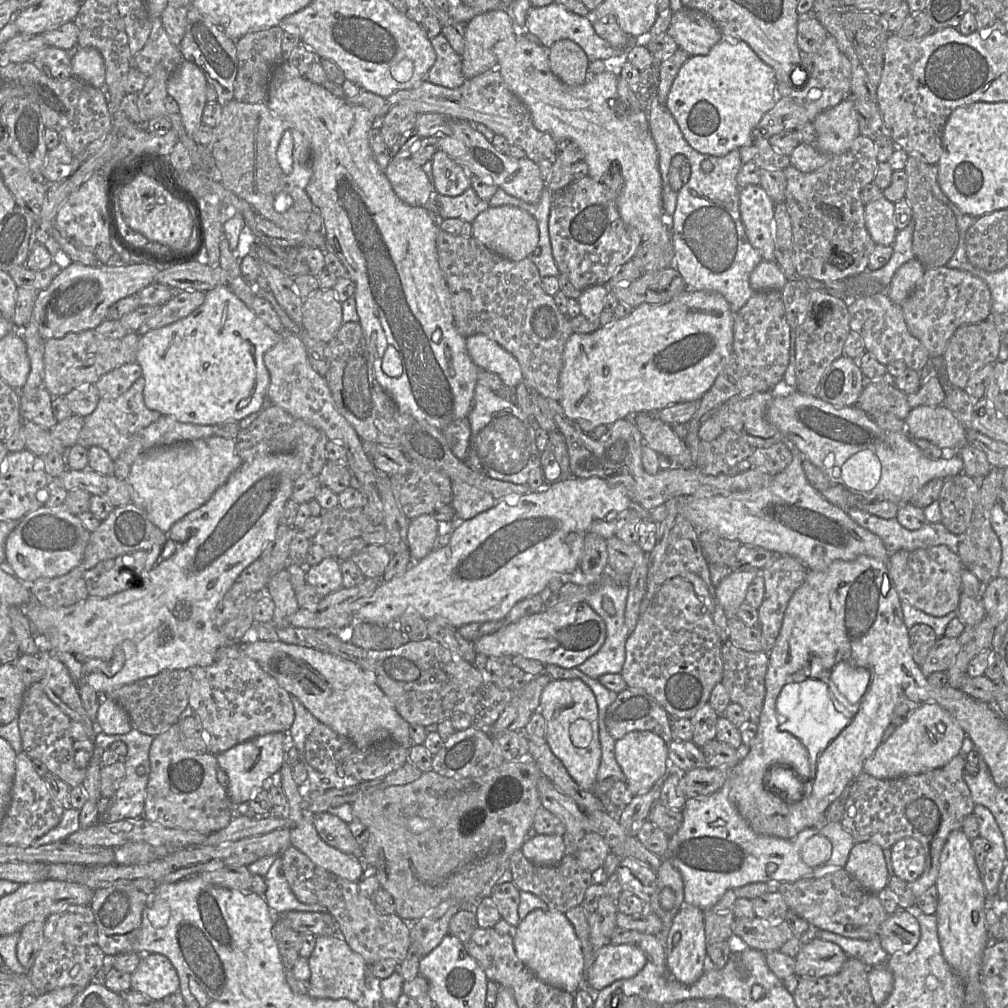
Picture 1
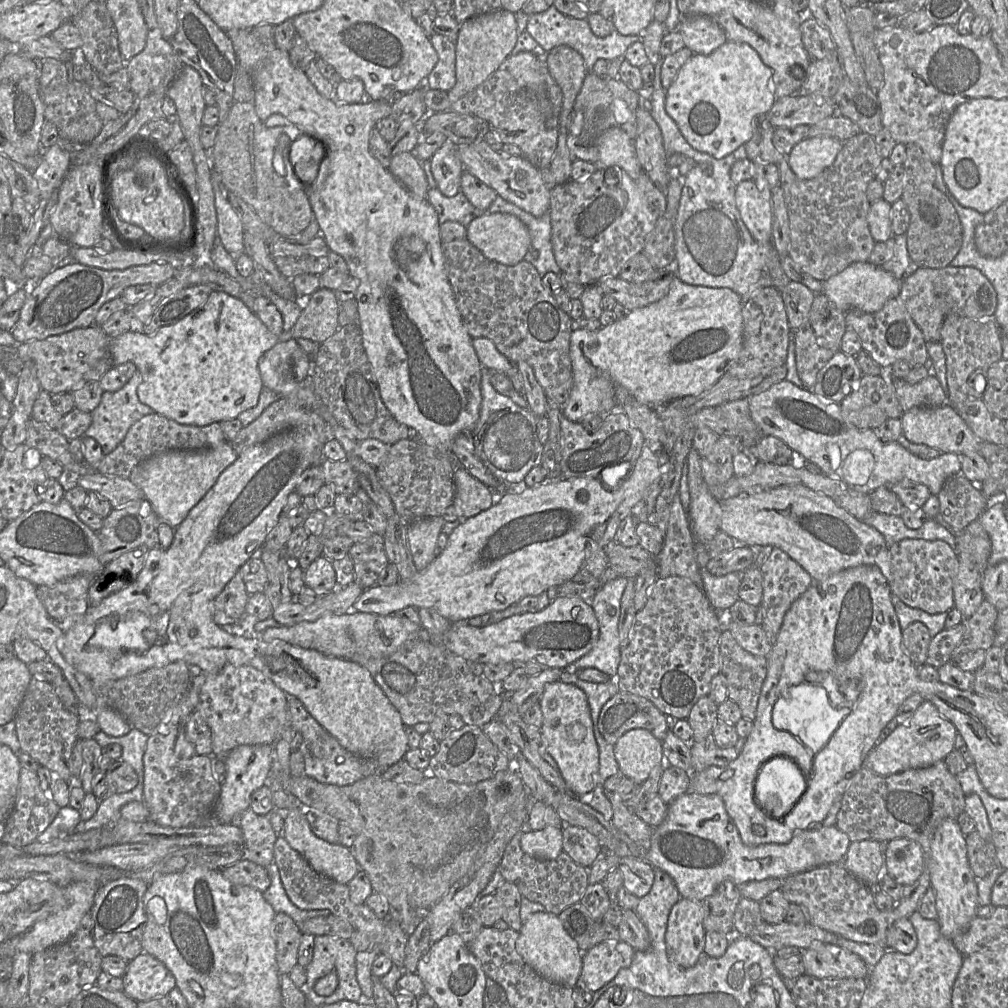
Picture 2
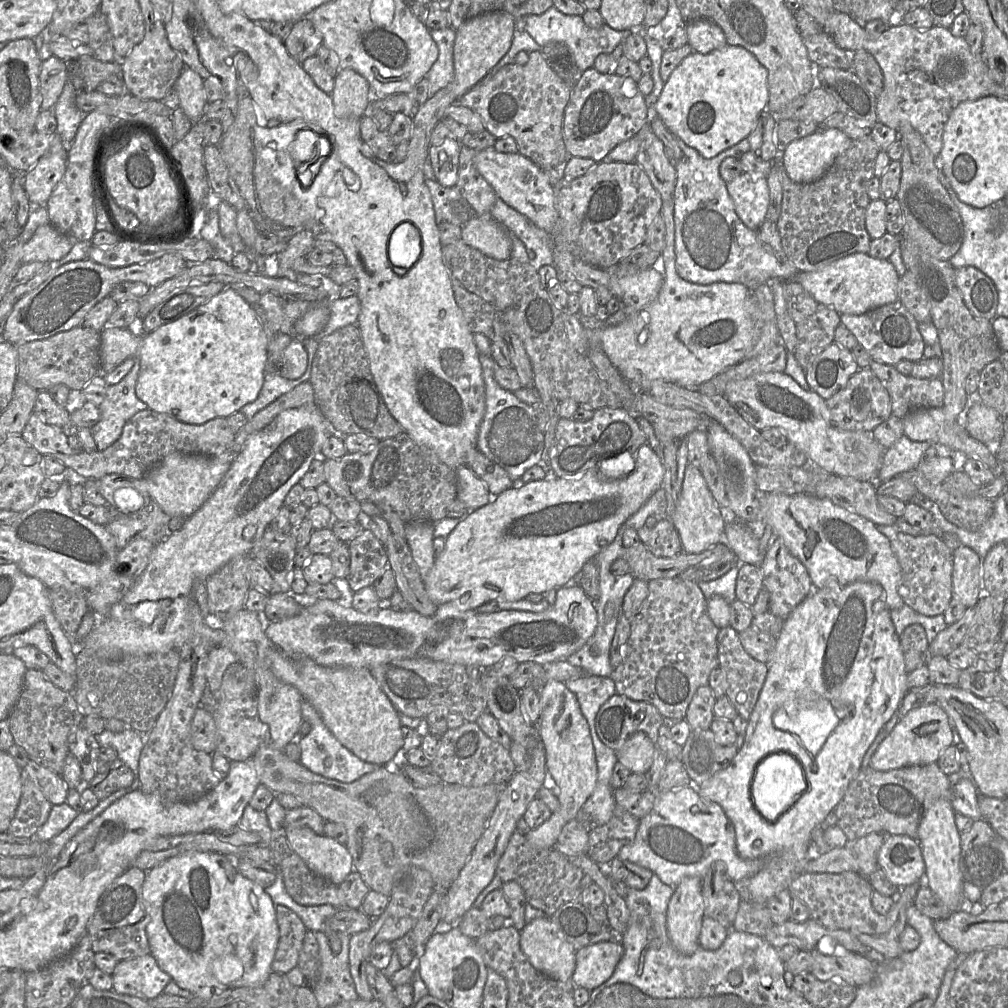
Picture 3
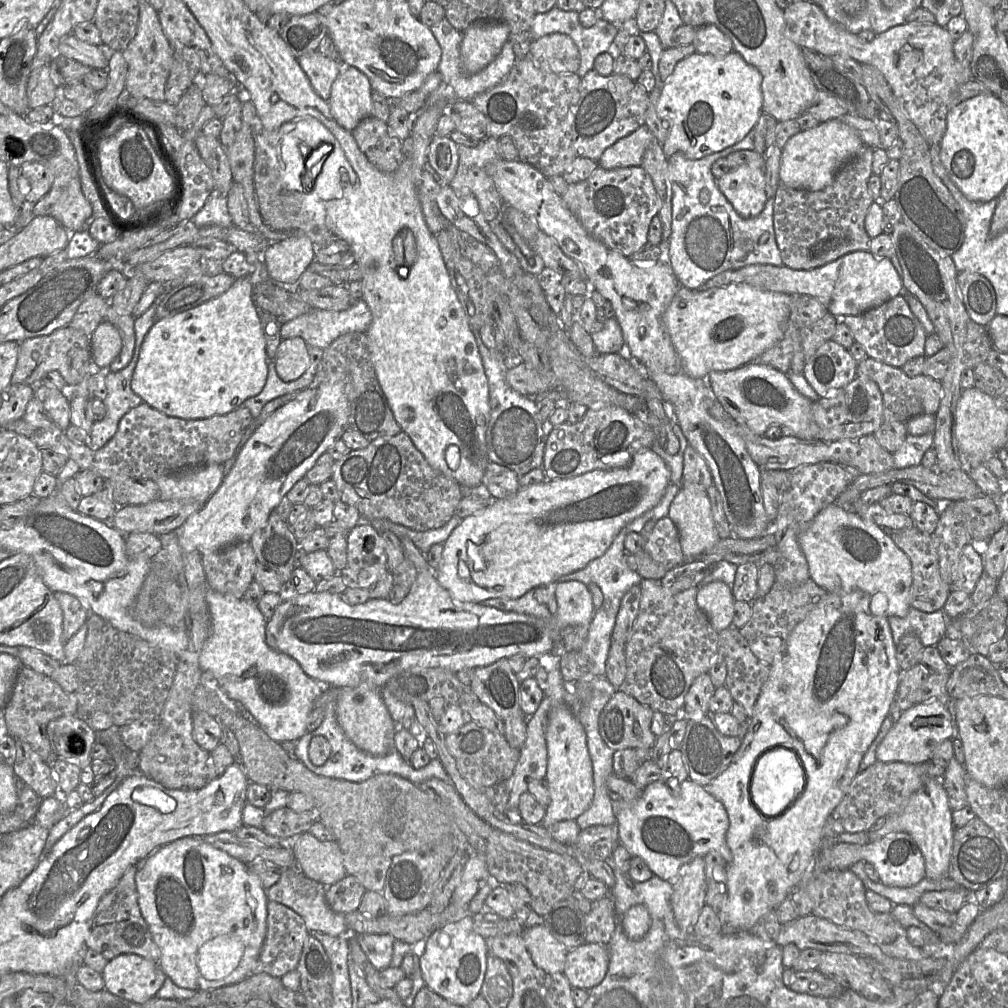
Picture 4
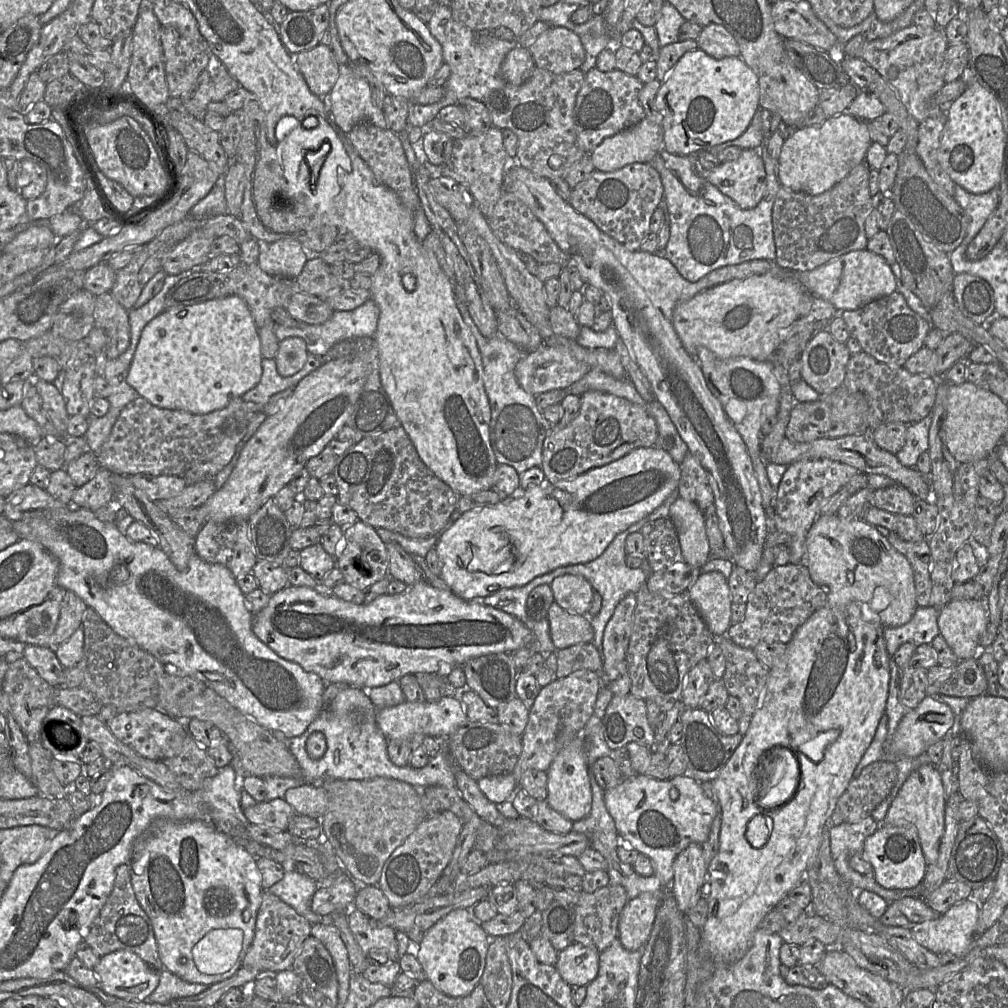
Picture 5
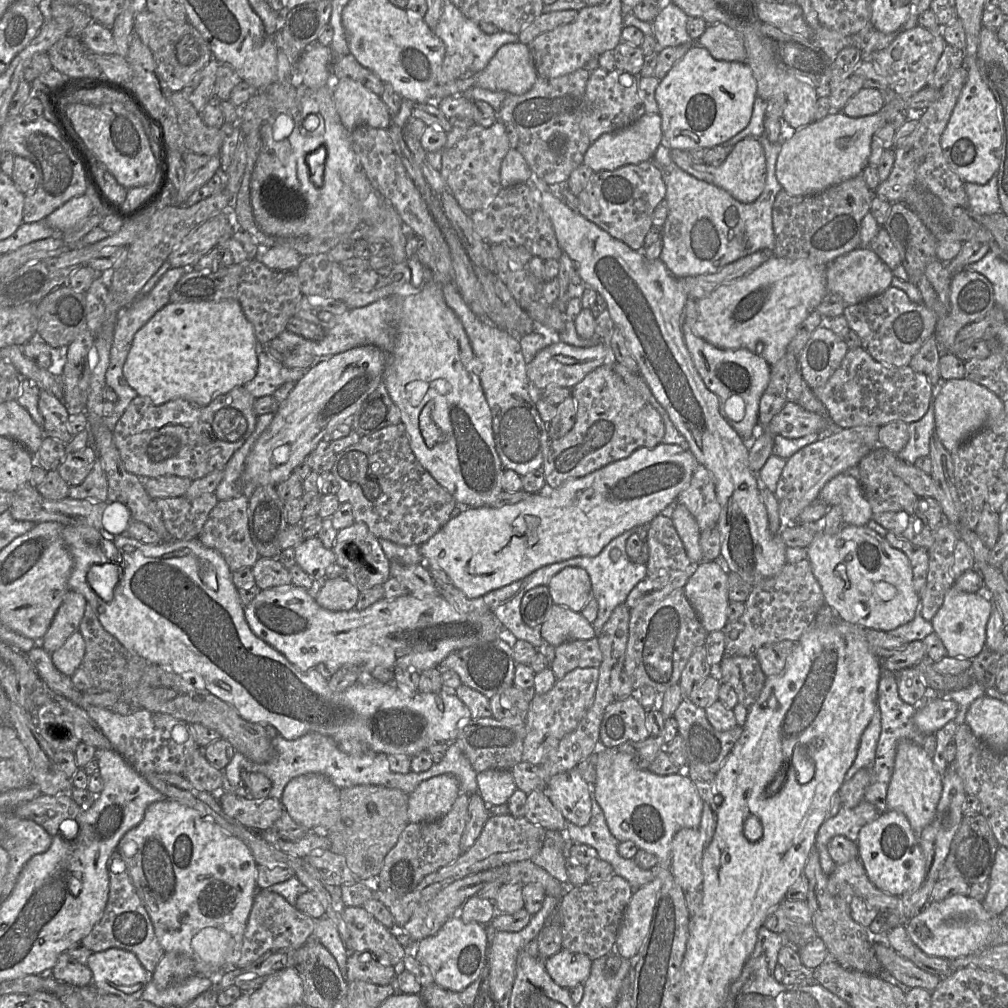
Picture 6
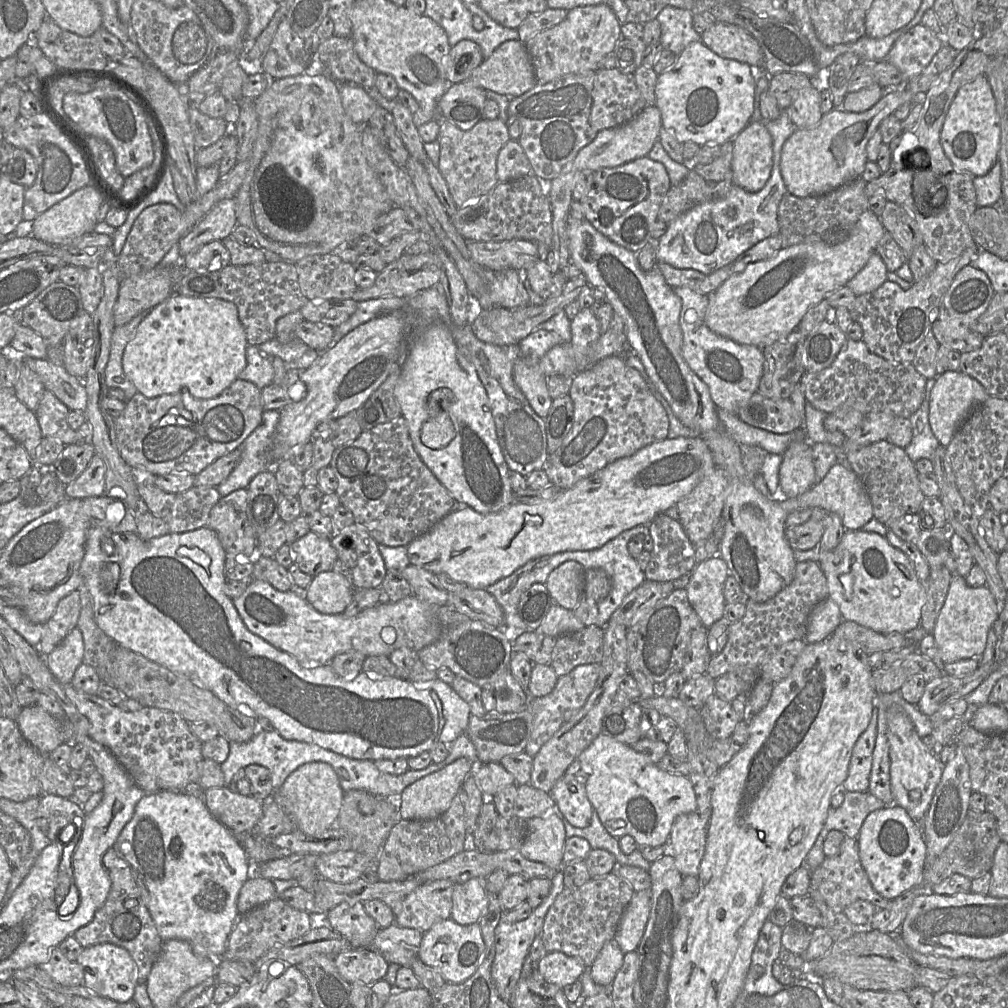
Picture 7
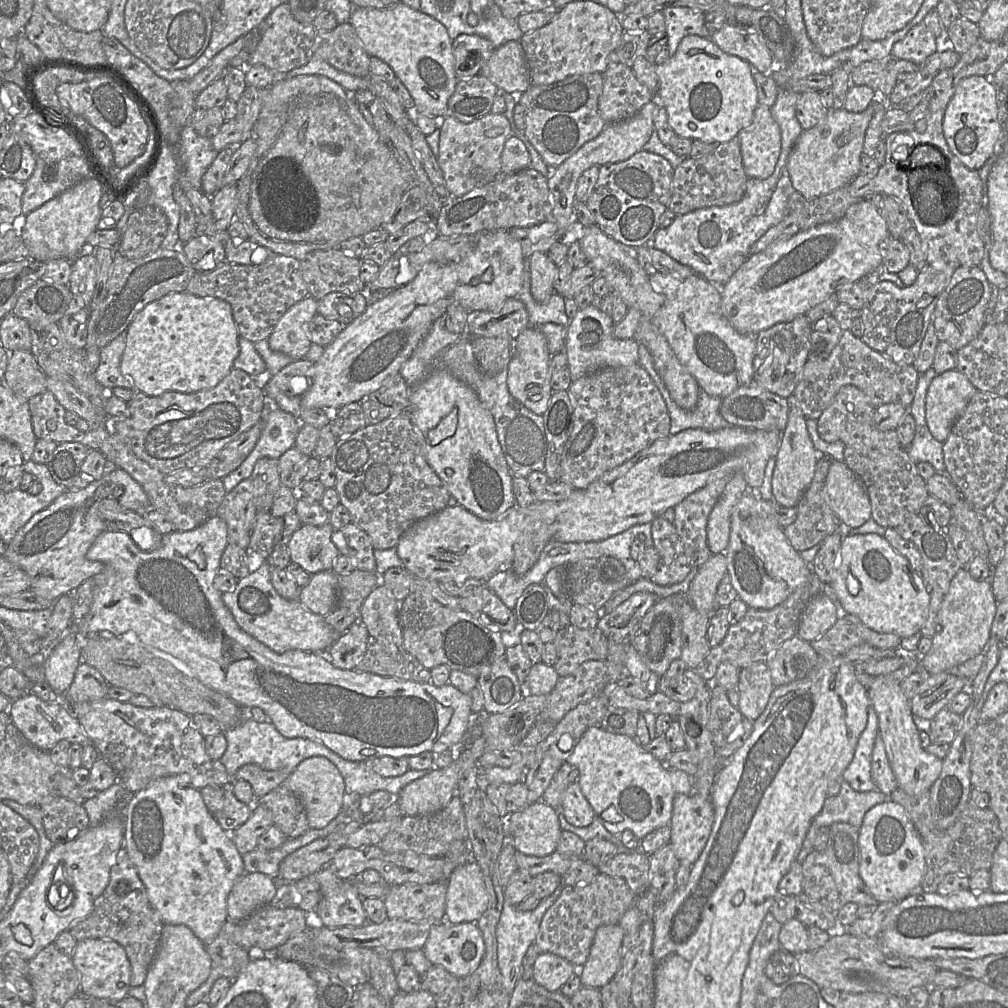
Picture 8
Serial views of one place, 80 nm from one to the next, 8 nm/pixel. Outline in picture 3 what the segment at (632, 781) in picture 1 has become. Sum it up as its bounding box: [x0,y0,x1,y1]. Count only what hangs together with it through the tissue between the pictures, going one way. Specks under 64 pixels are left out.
[616,731,657,774]

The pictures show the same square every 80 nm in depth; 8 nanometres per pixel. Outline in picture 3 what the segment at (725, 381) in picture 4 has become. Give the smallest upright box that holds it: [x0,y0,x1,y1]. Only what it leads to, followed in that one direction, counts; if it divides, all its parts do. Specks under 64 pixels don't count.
[723,372,886,482]

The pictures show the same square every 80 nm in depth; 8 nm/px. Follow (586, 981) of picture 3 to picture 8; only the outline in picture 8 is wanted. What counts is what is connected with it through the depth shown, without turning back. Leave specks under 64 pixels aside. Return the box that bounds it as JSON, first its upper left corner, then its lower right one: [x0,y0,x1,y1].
[532,953,576,992]

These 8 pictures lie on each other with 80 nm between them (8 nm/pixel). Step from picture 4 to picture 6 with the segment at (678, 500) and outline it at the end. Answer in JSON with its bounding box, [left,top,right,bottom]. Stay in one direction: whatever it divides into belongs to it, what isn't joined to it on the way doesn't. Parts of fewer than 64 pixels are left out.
[671,503,702,565]

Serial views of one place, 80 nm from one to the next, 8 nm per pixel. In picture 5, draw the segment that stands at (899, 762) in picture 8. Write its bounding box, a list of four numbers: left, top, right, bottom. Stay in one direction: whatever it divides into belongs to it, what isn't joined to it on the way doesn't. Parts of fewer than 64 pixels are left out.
[879,764,946,864]

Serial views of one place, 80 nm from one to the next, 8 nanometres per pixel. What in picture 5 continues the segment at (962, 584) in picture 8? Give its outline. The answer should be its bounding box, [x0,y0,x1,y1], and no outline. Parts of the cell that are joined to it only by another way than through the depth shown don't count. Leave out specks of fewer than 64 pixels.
[939,599,989,661]

